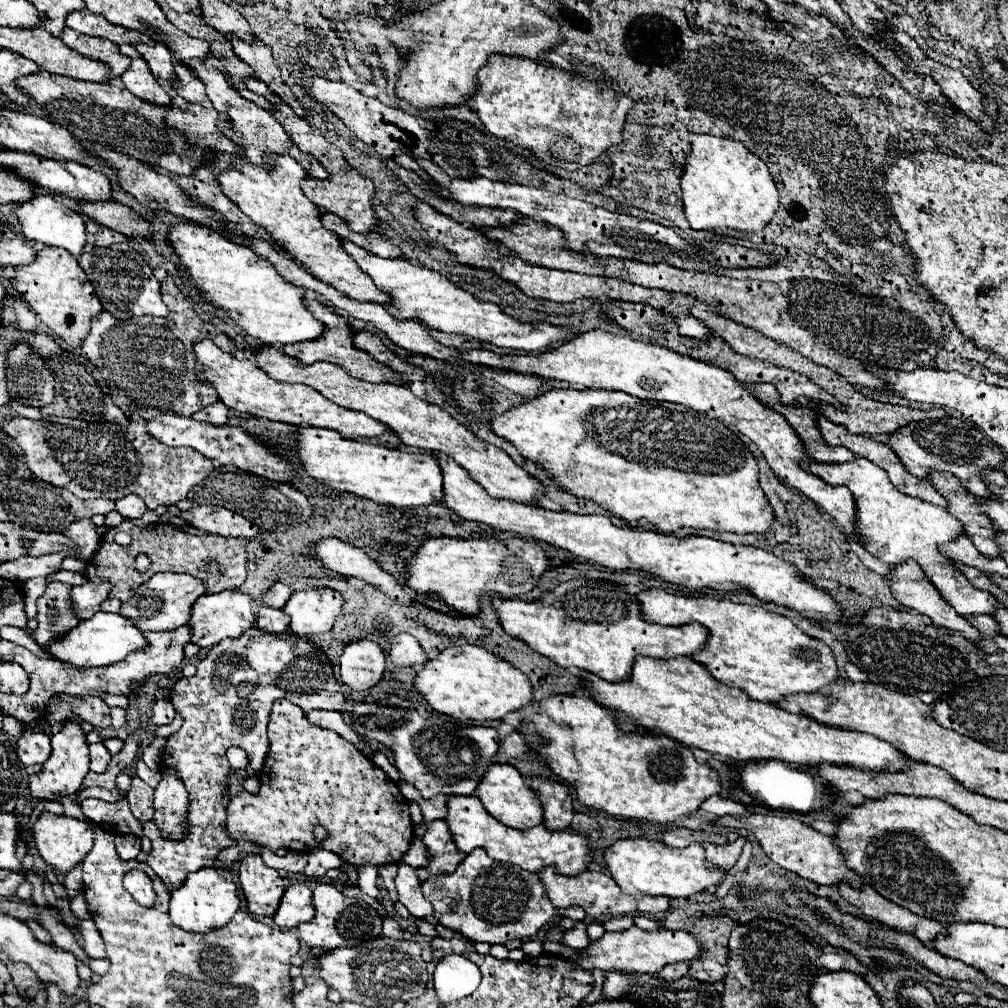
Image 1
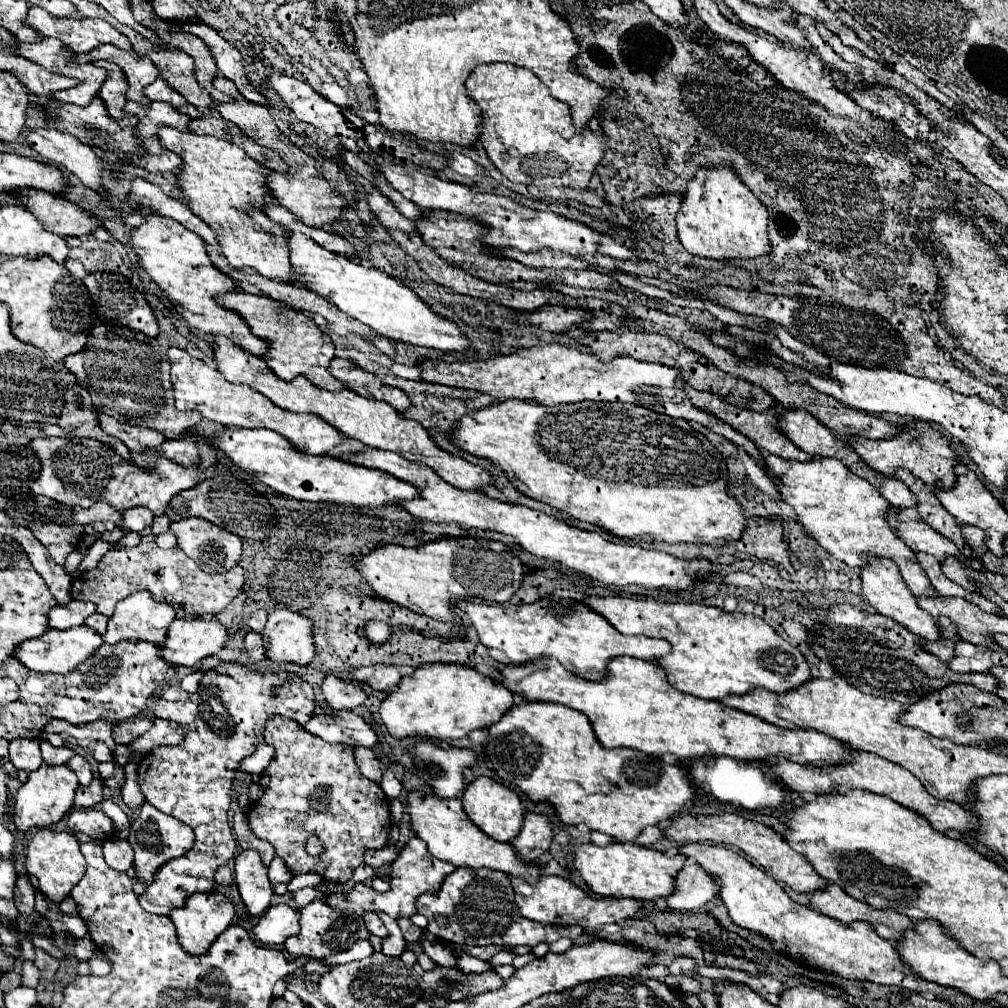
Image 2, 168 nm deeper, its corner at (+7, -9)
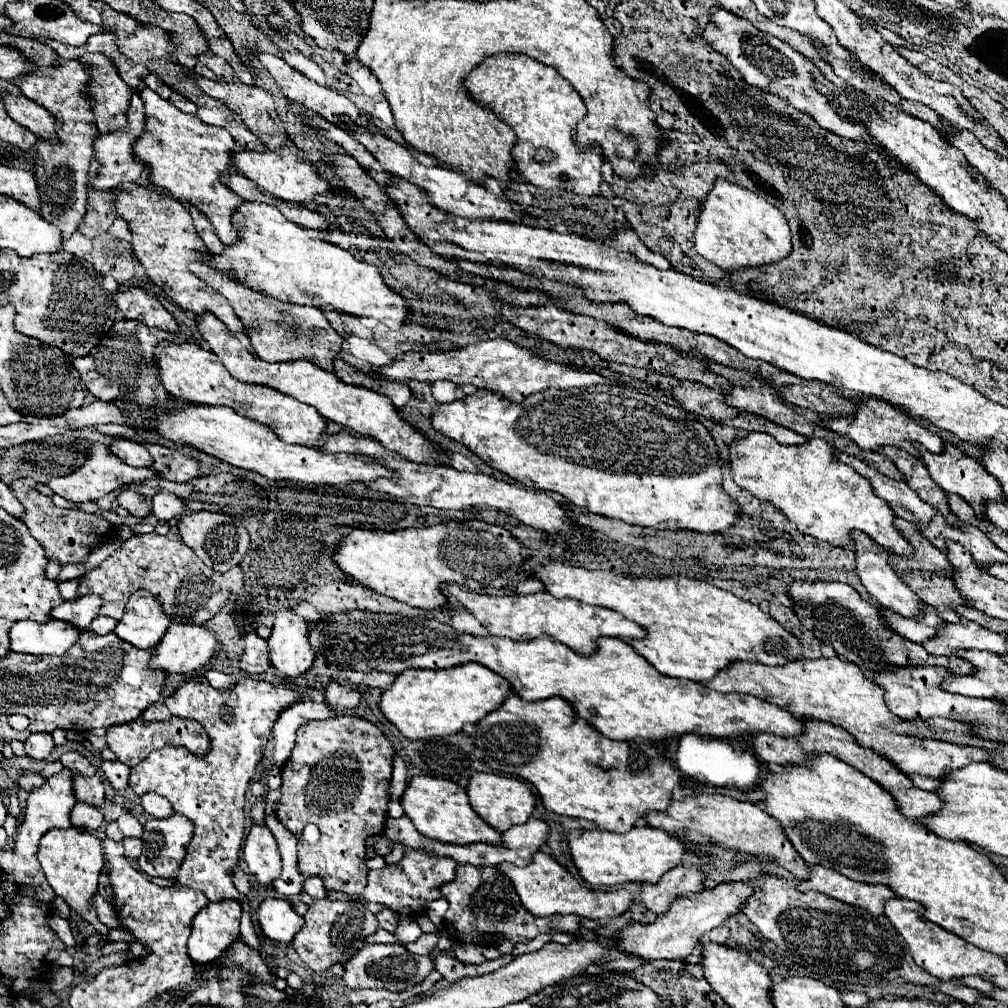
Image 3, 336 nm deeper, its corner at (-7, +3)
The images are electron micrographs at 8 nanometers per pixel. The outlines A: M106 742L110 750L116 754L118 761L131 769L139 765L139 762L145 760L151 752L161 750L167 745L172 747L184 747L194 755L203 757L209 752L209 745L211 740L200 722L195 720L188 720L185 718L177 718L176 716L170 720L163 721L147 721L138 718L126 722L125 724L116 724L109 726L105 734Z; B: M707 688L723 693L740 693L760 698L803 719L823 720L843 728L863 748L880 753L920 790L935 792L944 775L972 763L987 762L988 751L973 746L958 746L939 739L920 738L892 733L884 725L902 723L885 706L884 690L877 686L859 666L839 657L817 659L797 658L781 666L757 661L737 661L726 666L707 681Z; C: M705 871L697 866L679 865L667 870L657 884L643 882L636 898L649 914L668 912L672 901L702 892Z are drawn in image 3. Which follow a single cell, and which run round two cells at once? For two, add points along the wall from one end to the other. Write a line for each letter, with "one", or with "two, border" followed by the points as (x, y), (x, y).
A: one
B: one
C: one

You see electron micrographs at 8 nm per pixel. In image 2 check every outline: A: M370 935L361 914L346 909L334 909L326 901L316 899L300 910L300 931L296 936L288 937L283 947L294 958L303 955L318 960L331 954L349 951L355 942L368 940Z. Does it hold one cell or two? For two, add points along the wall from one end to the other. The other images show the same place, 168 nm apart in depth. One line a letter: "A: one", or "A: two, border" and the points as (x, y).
A: one

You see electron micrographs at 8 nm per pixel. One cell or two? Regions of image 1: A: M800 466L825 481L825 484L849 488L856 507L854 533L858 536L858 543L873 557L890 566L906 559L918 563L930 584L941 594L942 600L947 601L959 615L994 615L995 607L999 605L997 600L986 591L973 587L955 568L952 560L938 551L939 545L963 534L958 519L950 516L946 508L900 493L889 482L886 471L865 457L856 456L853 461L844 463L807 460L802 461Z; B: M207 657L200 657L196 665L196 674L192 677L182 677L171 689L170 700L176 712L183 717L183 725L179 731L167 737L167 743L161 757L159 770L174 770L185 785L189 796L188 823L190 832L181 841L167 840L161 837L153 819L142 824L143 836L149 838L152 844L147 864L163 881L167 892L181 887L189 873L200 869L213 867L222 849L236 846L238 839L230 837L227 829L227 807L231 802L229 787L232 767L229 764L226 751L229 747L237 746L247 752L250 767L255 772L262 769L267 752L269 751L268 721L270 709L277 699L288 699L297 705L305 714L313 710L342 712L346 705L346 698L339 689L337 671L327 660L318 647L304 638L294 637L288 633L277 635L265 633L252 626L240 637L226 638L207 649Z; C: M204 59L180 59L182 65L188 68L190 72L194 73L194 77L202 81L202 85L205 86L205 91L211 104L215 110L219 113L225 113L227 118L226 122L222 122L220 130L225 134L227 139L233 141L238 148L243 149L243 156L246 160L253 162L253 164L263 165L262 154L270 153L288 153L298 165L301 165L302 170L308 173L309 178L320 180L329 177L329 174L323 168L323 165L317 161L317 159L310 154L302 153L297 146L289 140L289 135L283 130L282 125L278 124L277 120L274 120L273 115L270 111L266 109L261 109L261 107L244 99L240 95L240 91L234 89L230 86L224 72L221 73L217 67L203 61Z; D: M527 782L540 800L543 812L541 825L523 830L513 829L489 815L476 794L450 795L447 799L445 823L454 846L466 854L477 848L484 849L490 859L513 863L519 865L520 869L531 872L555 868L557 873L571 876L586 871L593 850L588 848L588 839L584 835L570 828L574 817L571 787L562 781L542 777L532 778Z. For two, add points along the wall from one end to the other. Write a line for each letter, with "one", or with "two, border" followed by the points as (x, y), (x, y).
A: one
B: one
C: one
D: two, border (542, 824), (550, 831), (560, 831), (567, 827), (569, 828)

